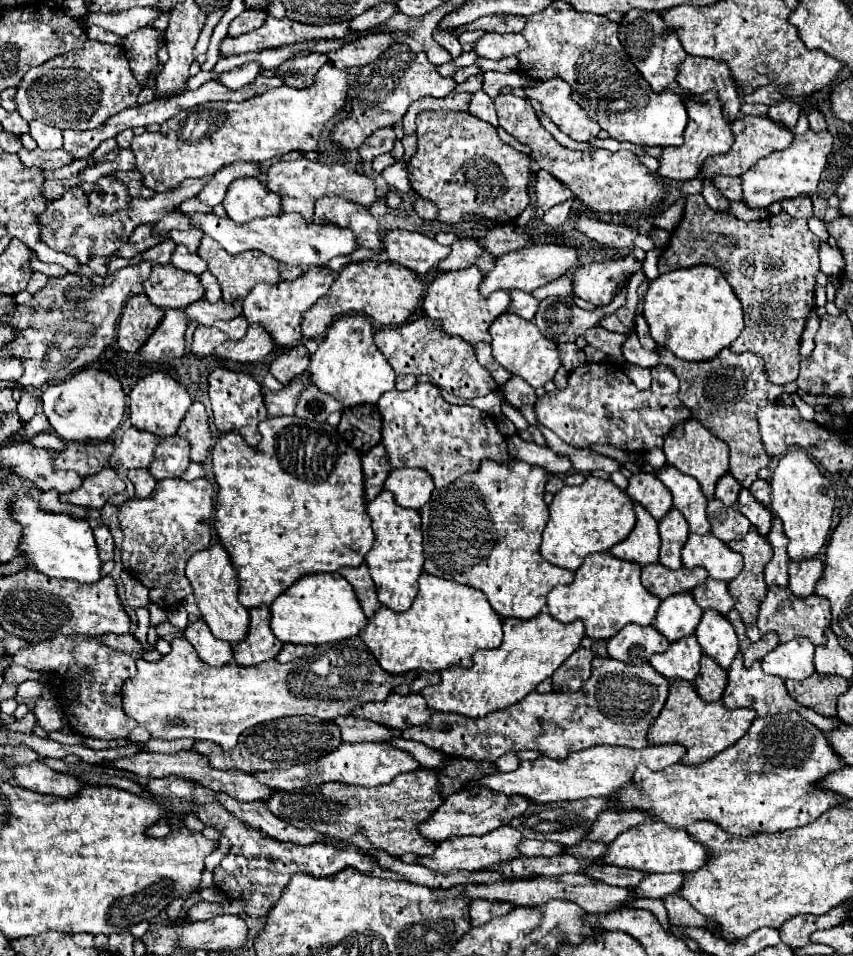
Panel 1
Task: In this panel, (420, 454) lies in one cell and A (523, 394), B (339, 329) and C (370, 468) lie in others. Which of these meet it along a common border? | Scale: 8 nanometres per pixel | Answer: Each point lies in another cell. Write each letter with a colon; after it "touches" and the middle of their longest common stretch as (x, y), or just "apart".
A: apart
B: touches (383, 394)
C: touches (384, 448)

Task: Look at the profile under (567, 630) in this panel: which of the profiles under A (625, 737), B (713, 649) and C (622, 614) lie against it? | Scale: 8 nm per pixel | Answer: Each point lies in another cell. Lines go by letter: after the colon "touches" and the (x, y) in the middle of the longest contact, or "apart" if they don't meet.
A: touches (488, 713)
B: apart
C: touches (568, 623)

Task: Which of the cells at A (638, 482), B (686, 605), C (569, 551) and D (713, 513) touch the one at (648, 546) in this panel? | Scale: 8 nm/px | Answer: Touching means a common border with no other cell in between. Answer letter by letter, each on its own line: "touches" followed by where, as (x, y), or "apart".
A: touches (646, 510)
B: apart
C: touches (631, 530)
D: apart

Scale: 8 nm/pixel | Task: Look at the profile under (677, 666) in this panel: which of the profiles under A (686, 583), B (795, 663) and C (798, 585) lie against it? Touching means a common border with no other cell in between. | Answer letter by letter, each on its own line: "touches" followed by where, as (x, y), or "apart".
A: apart
B: apart
C: apart

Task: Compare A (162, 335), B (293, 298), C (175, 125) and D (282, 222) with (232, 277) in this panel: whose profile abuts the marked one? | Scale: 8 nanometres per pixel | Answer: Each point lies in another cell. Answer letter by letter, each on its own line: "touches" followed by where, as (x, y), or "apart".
A: apart
B: touches (258, 283)
C: apart
D: touches (241, 252)

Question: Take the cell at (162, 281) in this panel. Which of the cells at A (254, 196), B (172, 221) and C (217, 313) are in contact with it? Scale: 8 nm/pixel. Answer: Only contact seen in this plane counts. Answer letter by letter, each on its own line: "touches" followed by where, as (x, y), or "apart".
A: apart
B: apart
C: touches (193, 302)

